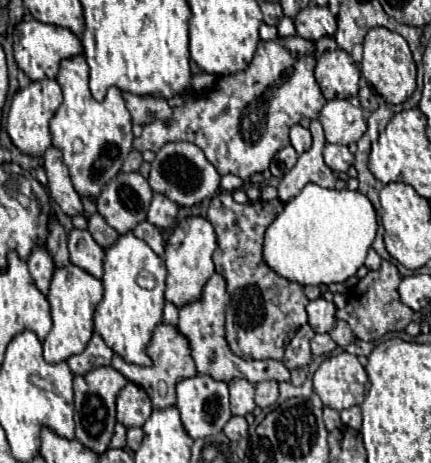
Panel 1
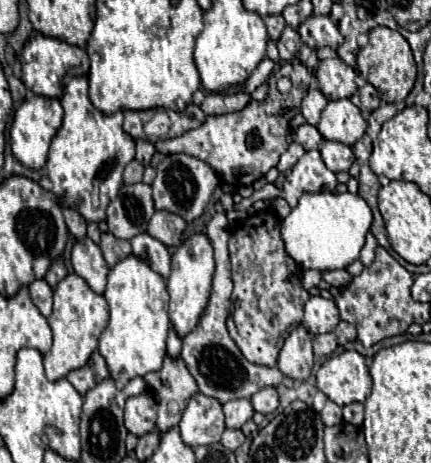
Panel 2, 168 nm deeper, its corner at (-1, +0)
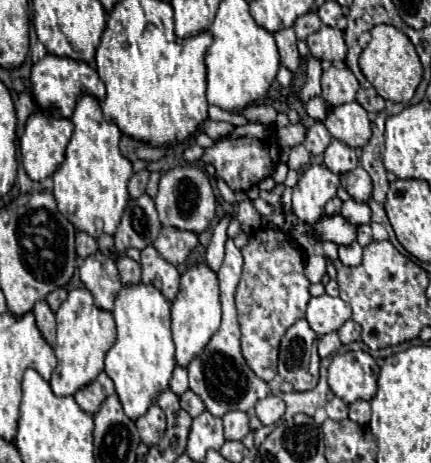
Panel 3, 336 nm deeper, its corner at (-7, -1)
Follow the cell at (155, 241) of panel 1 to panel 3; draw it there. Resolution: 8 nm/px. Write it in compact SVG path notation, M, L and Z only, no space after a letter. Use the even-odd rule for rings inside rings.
M152 245L142 251L142 283L154 285L170 303L180 289L180 275L176 267L160 259L158 251Z

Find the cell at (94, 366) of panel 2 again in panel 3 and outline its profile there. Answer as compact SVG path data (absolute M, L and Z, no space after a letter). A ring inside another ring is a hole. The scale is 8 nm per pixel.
M100 373L100 375L94 379L94 383L82 387L82 389L74 395L74 399L76 399L76 403L80 405L82 411L94 415L94 413L102 407L104 399L110 397L110 395L114 395L114 383L108 379L106 373Z

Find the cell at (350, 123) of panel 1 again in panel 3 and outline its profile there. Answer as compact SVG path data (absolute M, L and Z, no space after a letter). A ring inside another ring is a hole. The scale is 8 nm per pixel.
M356 101L330 109L328 117L324 119L324 125L334 139L346 143L352 149L364 147L370 139L372 129L364 107Z

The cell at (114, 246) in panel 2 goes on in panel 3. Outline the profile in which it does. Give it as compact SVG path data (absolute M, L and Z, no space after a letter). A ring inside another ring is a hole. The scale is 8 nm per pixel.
M124 255L124 257L116 259L116 265L118 265L120 277L122 277L122 285L136 285L142 281L140 279L140 265L136 261L132 261Z

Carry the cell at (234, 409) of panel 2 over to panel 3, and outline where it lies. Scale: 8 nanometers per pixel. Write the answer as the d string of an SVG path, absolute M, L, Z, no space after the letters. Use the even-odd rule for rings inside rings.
M232 411L232 413L224 415L222 423L224 423L226 441L242 441L246 437L246 433L250 431L248 415L242 411Z

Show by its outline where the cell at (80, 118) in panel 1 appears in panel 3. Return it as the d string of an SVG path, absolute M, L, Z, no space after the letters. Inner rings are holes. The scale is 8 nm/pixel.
M86 93L76 103L72 123L74 133L66 147L66 159L52 177L52 193L60 213L78 231L84 231L94 239L102 233L114 235L128 205L128 181L132 177L132 163L124 159L118 149L122 133L116 125L104 121L98 101Z

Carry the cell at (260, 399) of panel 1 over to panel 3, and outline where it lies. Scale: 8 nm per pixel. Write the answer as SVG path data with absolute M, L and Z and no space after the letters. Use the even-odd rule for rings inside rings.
M268 395L266 399L262 399L256 405L256 417L262 421L262 425L272 425L284 415L284 409L286 409L286 405L280 397Z

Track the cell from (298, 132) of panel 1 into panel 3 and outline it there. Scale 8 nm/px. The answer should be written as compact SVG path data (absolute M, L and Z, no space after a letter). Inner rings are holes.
M316 121L314 125L308 127L306 131L306 139L304 139L304 147L312 153L312 155L322 155L324 149L330 145L332 141L332 135L328 133L328 129L324 127L322 121Z

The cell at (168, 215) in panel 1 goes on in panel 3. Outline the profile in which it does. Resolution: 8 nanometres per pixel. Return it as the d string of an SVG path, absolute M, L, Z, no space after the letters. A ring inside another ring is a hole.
M162 227L154 249L172 265L180 265L188 259L192 249L198 245L198 237L190 231L176 231L174 227Z

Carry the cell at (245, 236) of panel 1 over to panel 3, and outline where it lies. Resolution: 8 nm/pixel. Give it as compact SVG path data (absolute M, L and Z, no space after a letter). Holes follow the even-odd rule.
M264 227L242 249L244 271L236 289L235 306L242 329L242 355L248 367L266 383L276 377L278 345L284 331L306 313L310 281L304 275L304 255L292 247L292 237L282 229Z

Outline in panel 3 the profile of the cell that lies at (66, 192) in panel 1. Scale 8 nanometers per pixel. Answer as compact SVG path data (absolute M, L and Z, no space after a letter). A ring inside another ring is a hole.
M78 231L76 233L76 253L78 257L86 259L88 255L94 255L96 251L98 251L96 239L90 237L90 235L86 235L86 233L82 233L82 231Z

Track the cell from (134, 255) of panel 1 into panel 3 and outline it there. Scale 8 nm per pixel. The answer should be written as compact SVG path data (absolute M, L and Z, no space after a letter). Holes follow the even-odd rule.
M126 285L116 297L112 315L118 339L106 355L104 373L112 379L124 413L136 421L148 411L156 397L168 389L176 367L174 341L170 333L170 303L152 285Z

